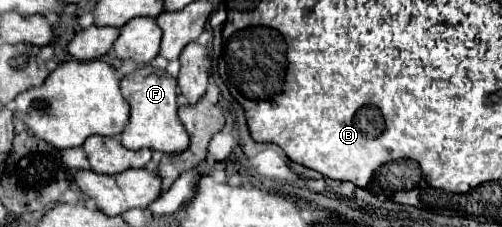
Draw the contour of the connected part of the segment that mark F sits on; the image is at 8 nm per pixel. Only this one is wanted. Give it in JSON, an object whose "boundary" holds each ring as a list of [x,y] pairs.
{"boundary":[[[138,68],[134,74],[128,74],[120,82],[122,94],[130,104],[130,122],[120,134],[120,142],[128,150],[150,148],[158,152],[182,152],[188,146],[188,134],[178,118],[176,104],[176,80],[158,68]]]}

